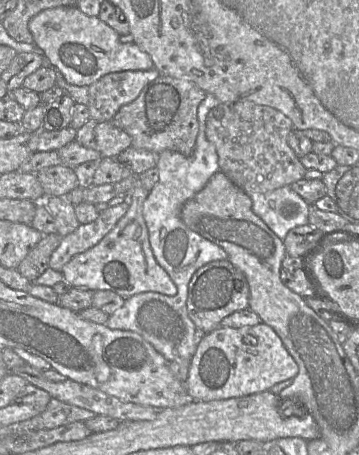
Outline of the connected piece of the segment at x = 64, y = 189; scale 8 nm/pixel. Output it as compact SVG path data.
M63 165L43 168L36 173L46 197L63 197L79 186L77 176L73 169Z

